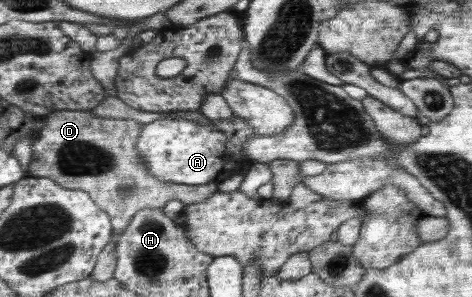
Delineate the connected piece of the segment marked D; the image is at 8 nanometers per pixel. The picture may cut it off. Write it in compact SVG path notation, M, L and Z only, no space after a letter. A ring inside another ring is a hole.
M106 96L99 105L96 105L90 111L59 110L58 112L50 113L44 117L44 126L37 133L36 139L32 144L32 158L28 166L29 175L51 178L57 185L63 186L65 189L85 191L99 207L109 214L113 236L111 236L109 243L100 251L96 266L90 273L90 276L95 281L109 281L109 279L114 277L118 260L114 237L120 234L127 227L127 224L130 224L129 220L133 217L134 213L143 208L162 208L167 201L173 201L173 199L182 201L187 205L199 203L200 201L205 201L218 191L218 184L215 183L205 185L176 184L156 180L156 177L150 174L144 159L140 156L139 150L136 150L136 143L141 135L142 127L159 119L161 115L163 115L163 112L151 113L151 111L139 111L139 109L129 107L127 103L123 103L117 97Z

